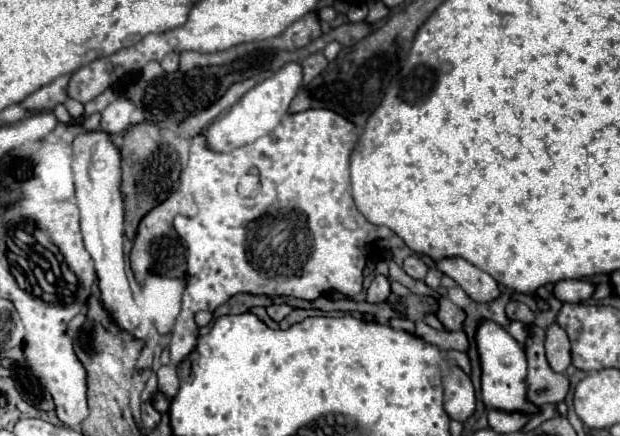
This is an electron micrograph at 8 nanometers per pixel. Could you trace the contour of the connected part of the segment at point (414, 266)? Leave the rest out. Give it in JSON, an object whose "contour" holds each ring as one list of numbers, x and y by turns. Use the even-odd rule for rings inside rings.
{"contour":[[409,256,409,258,405,258,405,262,403,262,403,270,411,276,411,278,415,278,415,280,423,280,425,276,427,276,427,264,423,262,423,260,419,260,419,258,415,258,415,256]]}

